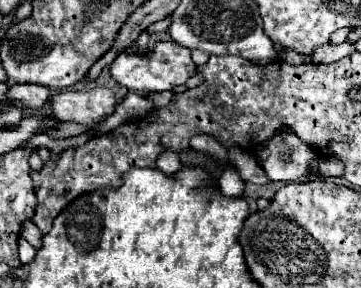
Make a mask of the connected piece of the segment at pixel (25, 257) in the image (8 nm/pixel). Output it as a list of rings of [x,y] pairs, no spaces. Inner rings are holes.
[[[20,237],[18,247],[20,247],[20,261],[22,263],[30,263],[34,259],[34,255],[36,255],[36,249],[24,237]]]

